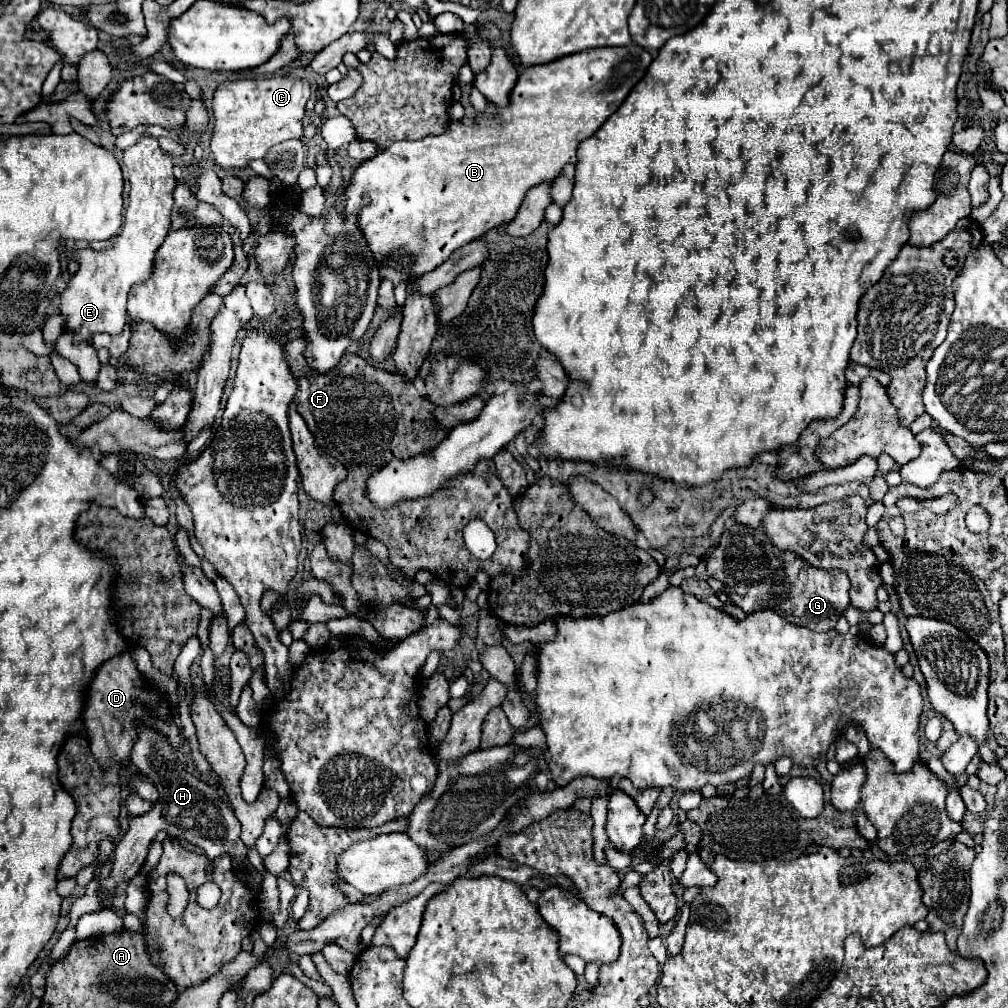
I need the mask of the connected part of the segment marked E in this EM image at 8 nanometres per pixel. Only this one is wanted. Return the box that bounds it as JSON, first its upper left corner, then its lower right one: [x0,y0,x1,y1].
[60,135,176,341]

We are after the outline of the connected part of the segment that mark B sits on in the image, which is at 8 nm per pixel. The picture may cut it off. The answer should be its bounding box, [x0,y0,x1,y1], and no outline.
[346,45,650,285]

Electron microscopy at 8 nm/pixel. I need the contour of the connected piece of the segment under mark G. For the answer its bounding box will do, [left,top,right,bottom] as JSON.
[706,525,850,631]

